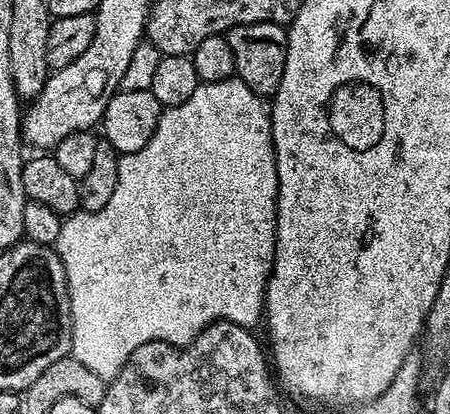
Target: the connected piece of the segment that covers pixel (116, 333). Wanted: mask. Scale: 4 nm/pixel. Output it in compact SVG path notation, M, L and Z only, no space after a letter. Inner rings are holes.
M230 77L224 81L205 81L200 83L197 91L193 91L193 95L189 95L189 99L185 99L185 103L173 105L164 108L162 115L159 117L157 129L153 131L153 135L147 143L139 151L132 153L124 153L119 159L119 170L117 171L117 188L113 191L113 195L109 198L109 203L105 203L105 207L101 207L92 213L84 213L76 211L70 215L63 217L63 226L61 227L61 235L57 235L53 246L55 254L61 259L61 263L65 267L65 279L69 287L69 307L71 308L71 340L69 342L70 356L75 357L81 363L85 363L85 367L89 367L93 371L97 371L97 375L104 379L116 377L123 364L127 361L129 355L133 351L144 344L146 341L168 341L177 346L186 345L198 333L211 324L212 321L220 319L224 321L233 321L245 327L254 330L255 324L260 324L261 314L264 312L263 295L267 278L271 275L271 264L275 258L275 212L277 211L277 195L279 194L279 184L277 183L277 163L275 162L275 148L273 147L273 131L271 130L271 106L260 94L252 91L244 81L238 77Z

